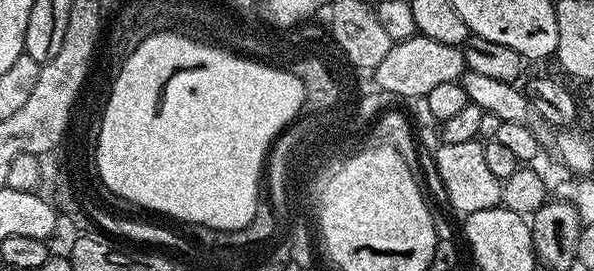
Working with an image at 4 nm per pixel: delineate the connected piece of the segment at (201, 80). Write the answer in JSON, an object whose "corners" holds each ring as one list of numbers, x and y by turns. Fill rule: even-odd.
{"corners":[[153,32,129,56,123,59,107,90,101,126,97,140,97,168,103,184,113,194,126,203,134,202,137,206,146,206,149,210,158,210,161,214,170,214,178,218,181,224,193,223,205,225,215,230,239,230,251,226,257,213,257,193,263,190,263,171,269,157,270,147,281,133,302,113,305,105,304,84,292,69,280,70,280,65,265,65,250,57,230,52,220,45,208,41,198,41,193,36,181,32]]}

